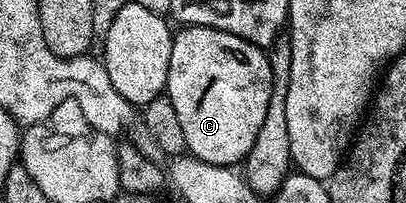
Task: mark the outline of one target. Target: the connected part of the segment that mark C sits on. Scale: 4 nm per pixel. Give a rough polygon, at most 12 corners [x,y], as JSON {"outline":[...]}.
{"outline":[[174,35],[165,92],[188,155],[240,165],[271,99],[266,49]]}

